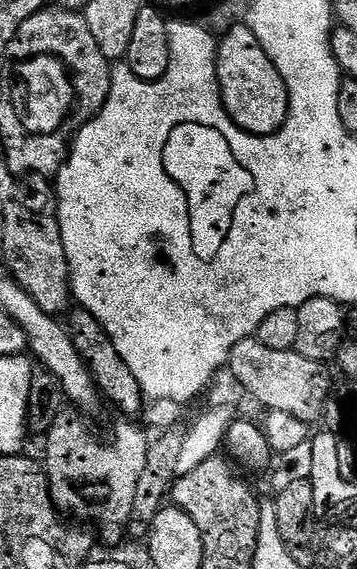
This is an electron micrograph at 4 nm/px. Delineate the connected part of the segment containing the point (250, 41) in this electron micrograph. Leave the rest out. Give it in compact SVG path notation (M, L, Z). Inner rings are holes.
M249 25L236 26L220 35L217 43L217 82L221 86L221 103L240 130L249 134L273 134L287 120L288 88Z

